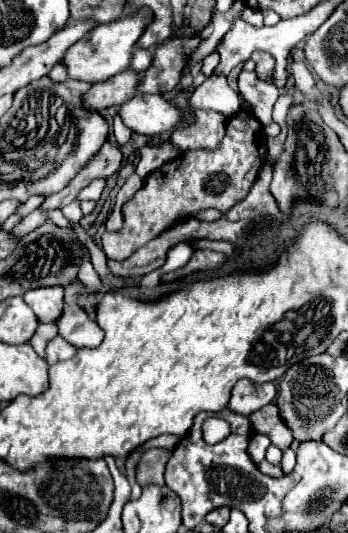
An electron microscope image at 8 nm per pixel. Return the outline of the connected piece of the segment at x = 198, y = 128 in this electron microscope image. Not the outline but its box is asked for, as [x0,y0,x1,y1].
[169,111,227,153]

